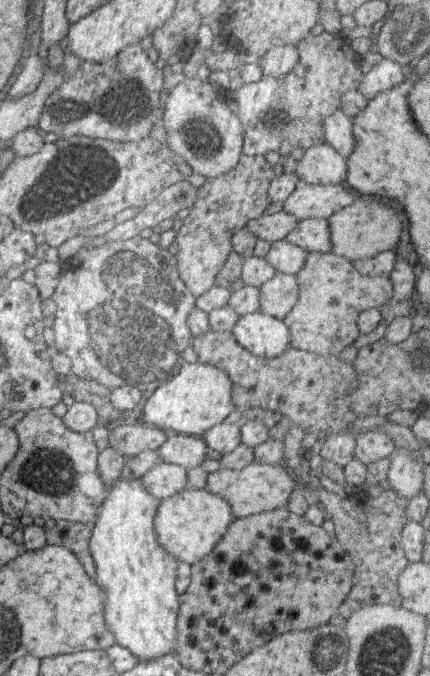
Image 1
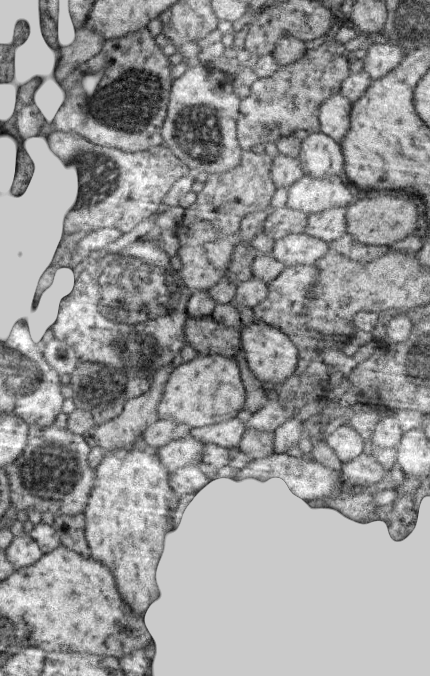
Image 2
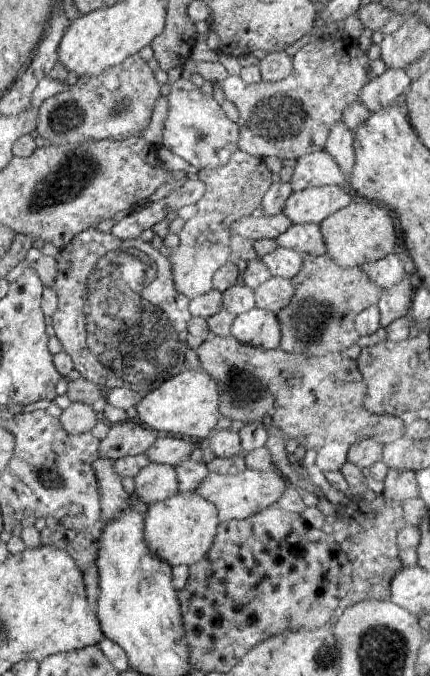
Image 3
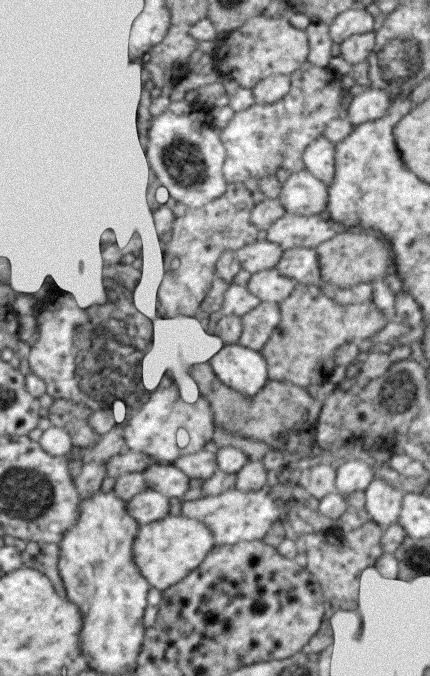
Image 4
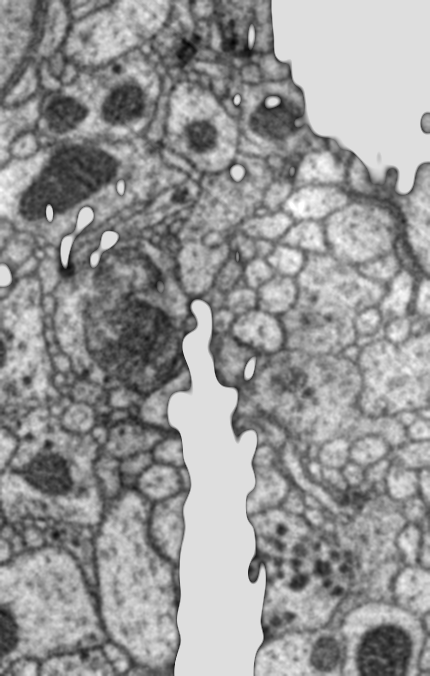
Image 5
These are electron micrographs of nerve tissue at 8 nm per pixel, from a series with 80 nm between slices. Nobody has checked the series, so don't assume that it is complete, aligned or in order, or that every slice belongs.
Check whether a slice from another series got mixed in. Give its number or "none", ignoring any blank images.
none

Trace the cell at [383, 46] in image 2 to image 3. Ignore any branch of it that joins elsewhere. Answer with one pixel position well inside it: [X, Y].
[389, 89]

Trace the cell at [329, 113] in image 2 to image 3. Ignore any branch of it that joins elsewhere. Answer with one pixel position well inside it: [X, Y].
[341, 144]

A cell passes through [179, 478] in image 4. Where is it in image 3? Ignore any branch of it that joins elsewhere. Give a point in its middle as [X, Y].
[170, 450]

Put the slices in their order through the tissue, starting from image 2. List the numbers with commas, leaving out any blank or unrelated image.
2, 4, 1, 5, 3

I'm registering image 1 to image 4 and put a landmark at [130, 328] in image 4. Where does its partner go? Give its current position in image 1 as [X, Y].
[151, 302]

